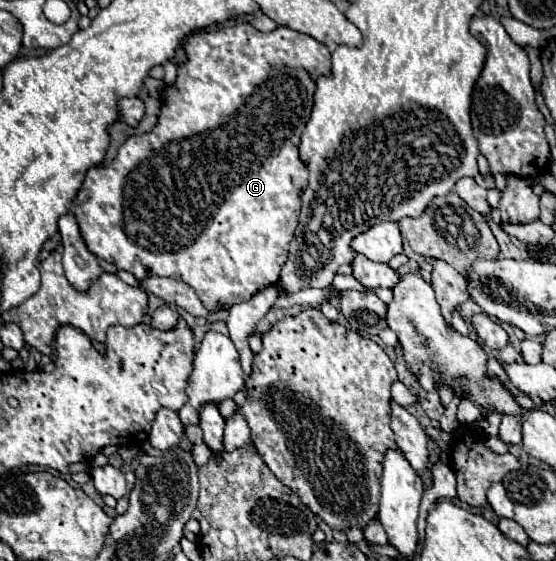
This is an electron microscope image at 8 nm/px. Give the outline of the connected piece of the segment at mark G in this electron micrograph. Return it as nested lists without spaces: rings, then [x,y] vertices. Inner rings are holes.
[[[251,24],[223,26],[217,30],[199,30],[185,38],[183,50],[187,60],[177,68],[175,84],[169,84],[161,90],[161,110],[157,124],[145,134],[131,134],[117,150],[115,158],[107,166],[91,166],[85,174],[83,186],[75,196],[75,218],[81,230],[81,236],[97,258],[115,264],[119,270],[131,272],[135,278],[145,280],[149,276],[167,276],[187,282],[199,296],[199,300],[213,312],[217,302],[223,302],[227,308],[239,302],[249,300],[255,292],[273,286],[279,280],[279,272],[289,256],[289,244],[295,236],[301,210],[301,194],[307,186],[307,164],[299,156],[299,142],[303,128],[309,120],[313,106],[315,80],[321,74],[331,74],[331,52],[325,44],[315,38],[295,32],[285,26],[277,26],[273,32],[259,32]]]

